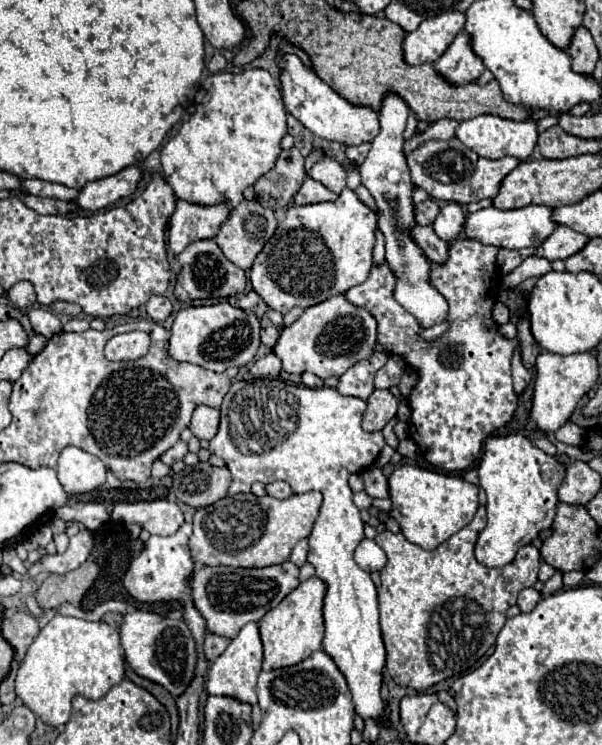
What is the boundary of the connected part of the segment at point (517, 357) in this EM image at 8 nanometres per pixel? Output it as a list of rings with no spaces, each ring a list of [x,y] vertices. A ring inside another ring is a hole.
[[[515,348],[515,354],[513,354],[511,360],[511,366],[513,382],[515,382],[515,392],[521,394],[523,388],[525,388],[525,386],[529,384],[529,380],[531,380],[531,372],[521,364],[521,354],[519,354],[517,348]]]

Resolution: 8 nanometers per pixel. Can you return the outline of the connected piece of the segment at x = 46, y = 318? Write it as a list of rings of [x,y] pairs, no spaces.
[[[31,308],[31,326],[33,330],[37,330],[37,334],[43,334],[45,338],[61,332],[61,320],[45,308]]]

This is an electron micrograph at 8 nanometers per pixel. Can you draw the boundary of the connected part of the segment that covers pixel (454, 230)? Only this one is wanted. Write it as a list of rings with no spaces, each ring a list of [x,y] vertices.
[[[449,202],[449,204],[445,204],[445,206],[441,208],[439,216],[435,218],[433,230],[435,230],[435,234],[437,234],[441,240],[453,242],[453,240],[461,234],[463,222],[465,222],[465,214],[463,214],[461,206],[455,204],[455,202]]]

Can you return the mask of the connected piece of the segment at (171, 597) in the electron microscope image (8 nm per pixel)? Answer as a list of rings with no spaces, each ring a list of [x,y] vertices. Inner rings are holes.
[[[187,522],[171,536],[149,536],[149,540],[143,544],[141,554],[133,558],[129,570],[123,576],[127,592],[139,602],[181,602],[183,616],[195,616],[197,610],[191,602],[193,560],[187,546],[189,536],[191,536],[191,524]]]

